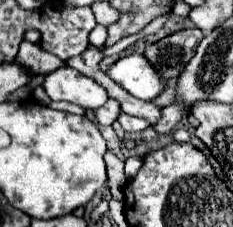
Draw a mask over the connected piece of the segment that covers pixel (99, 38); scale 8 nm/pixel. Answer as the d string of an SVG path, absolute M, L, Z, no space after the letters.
M97 24L89 34L89 43L96 47L103 47L107 36L107 28L101 24Z

